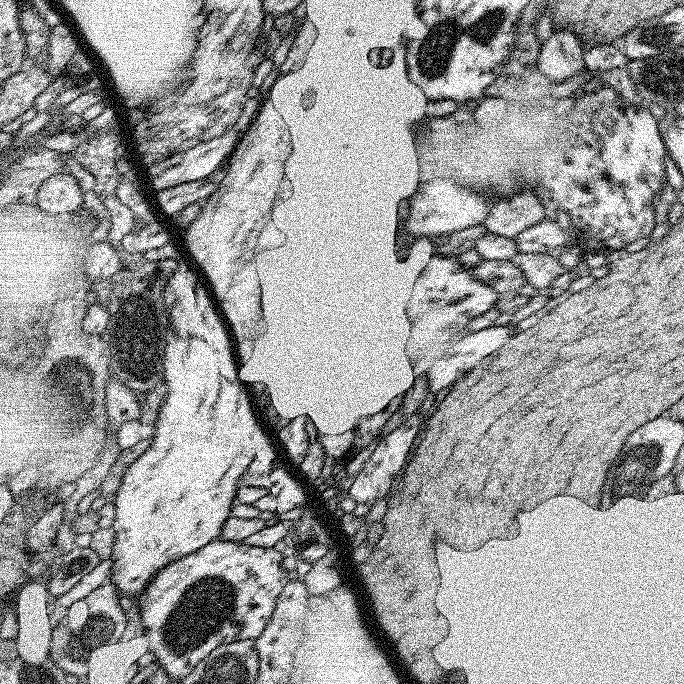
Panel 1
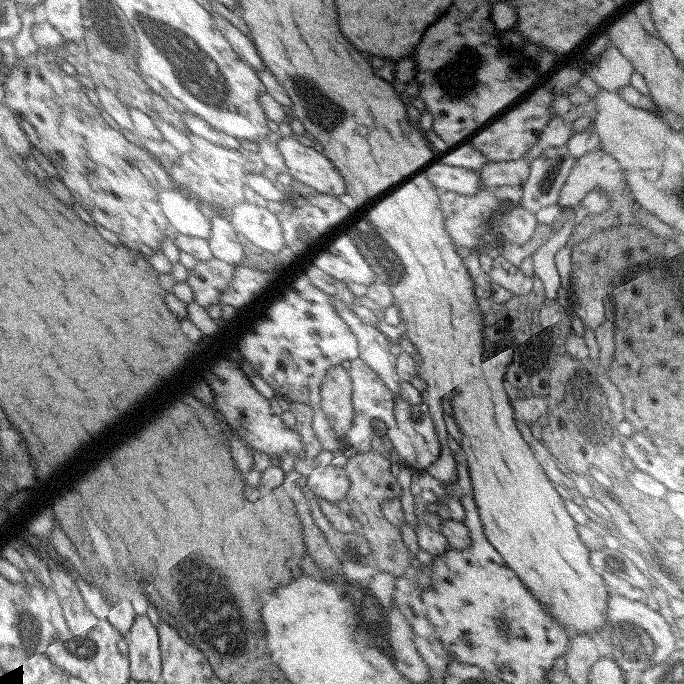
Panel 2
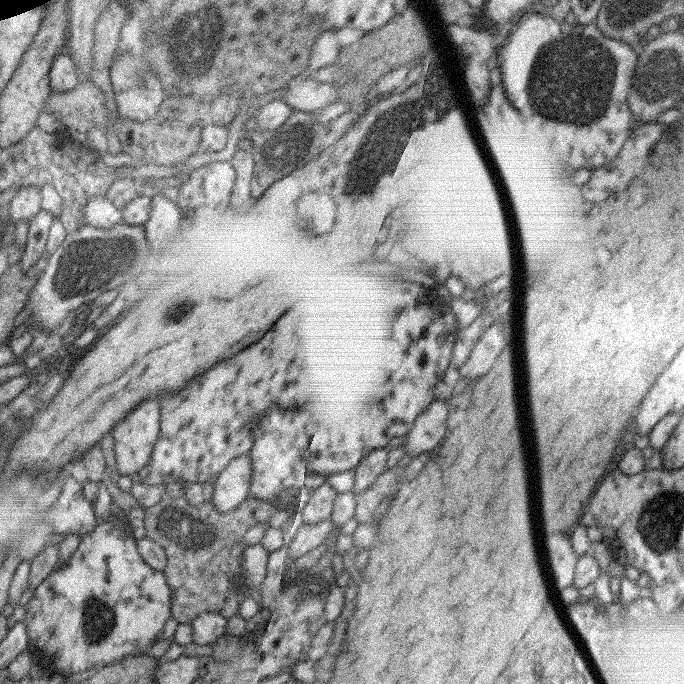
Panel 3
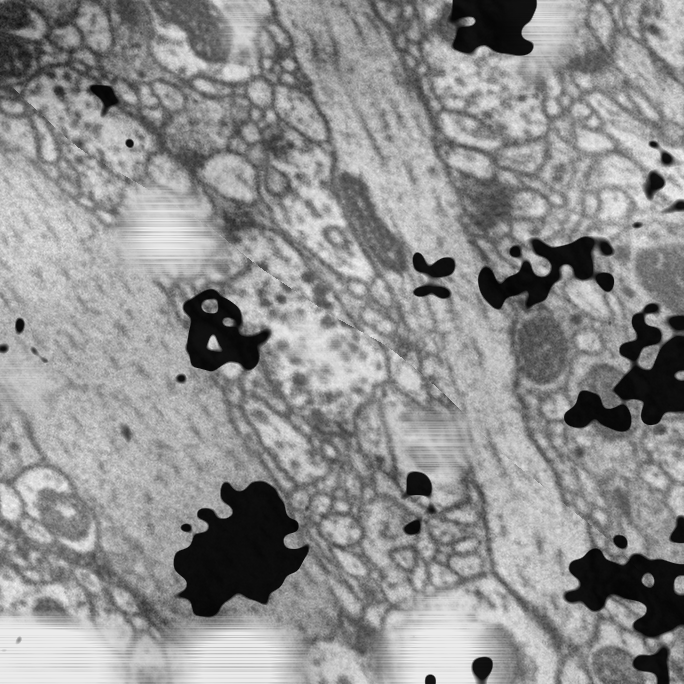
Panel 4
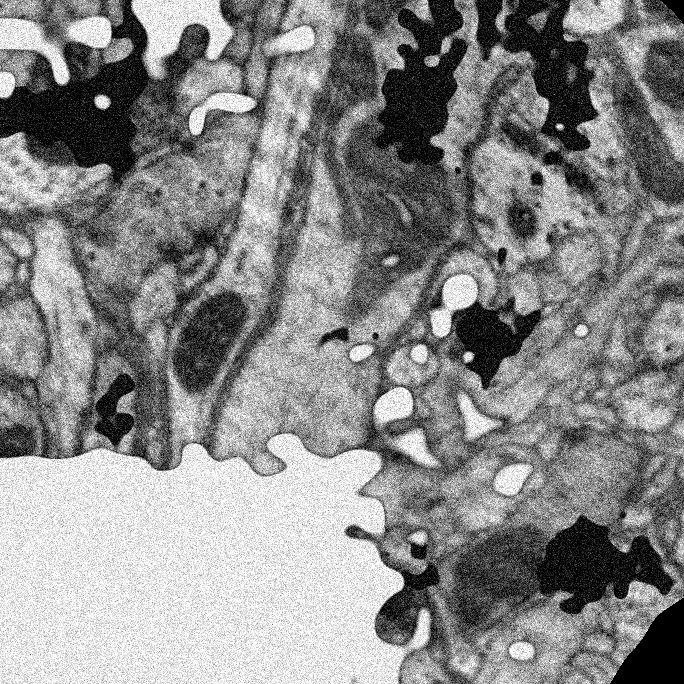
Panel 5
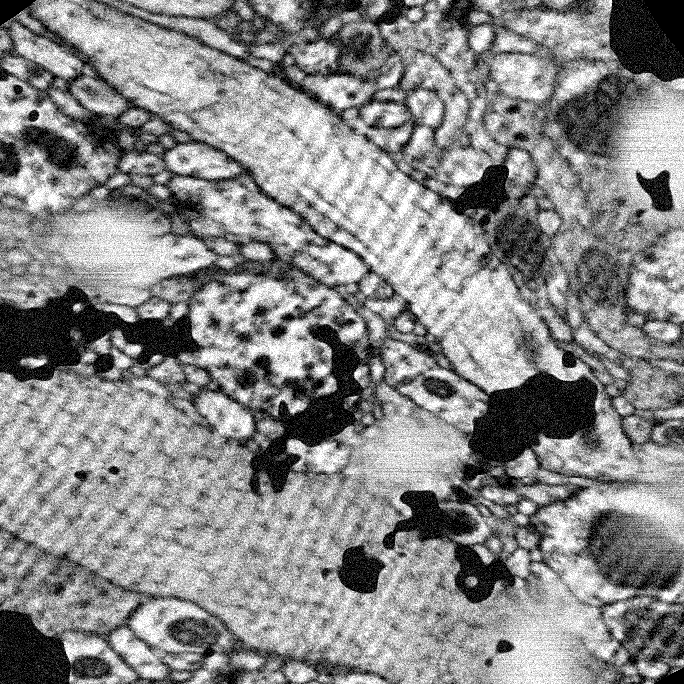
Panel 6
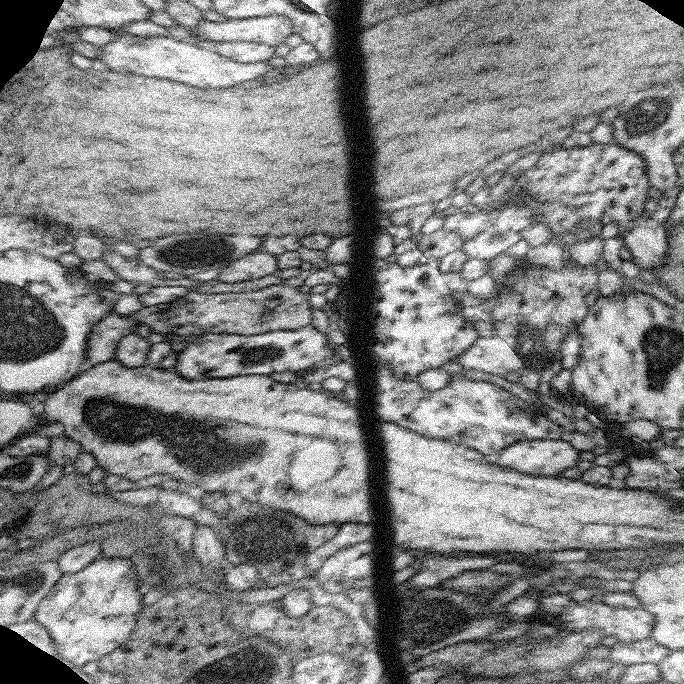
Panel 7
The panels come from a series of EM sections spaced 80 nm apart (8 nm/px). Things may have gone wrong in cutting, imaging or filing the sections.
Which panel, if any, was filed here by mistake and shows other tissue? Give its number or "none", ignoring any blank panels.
5

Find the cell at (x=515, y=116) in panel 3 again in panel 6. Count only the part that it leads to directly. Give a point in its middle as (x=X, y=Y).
(x=544, y=496)

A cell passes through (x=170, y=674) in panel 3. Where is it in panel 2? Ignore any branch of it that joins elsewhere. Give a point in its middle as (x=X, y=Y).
(x=63, y=5)

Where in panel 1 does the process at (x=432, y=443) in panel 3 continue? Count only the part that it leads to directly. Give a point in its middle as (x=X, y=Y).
(x=466, y=352)

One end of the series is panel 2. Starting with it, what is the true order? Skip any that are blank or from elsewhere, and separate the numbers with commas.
2, 4, 1, 6, 7, 3

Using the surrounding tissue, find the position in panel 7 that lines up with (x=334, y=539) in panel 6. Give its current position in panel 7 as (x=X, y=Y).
(x=327, y=179)

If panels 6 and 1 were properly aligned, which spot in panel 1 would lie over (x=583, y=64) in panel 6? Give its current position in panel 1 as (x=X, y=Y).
(x=0, y=209)

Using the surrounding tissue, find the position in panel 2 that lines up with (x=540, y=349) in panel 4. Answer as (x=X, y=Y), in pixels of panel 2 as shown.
(x=537, y=346)

